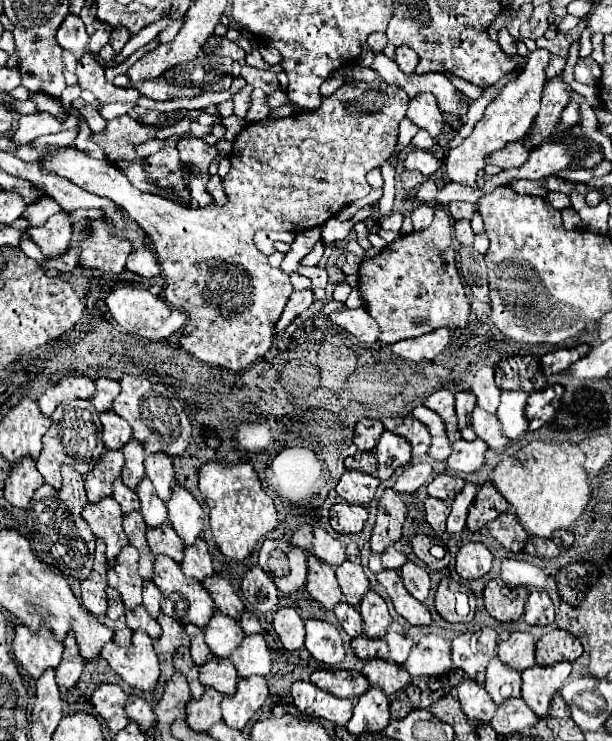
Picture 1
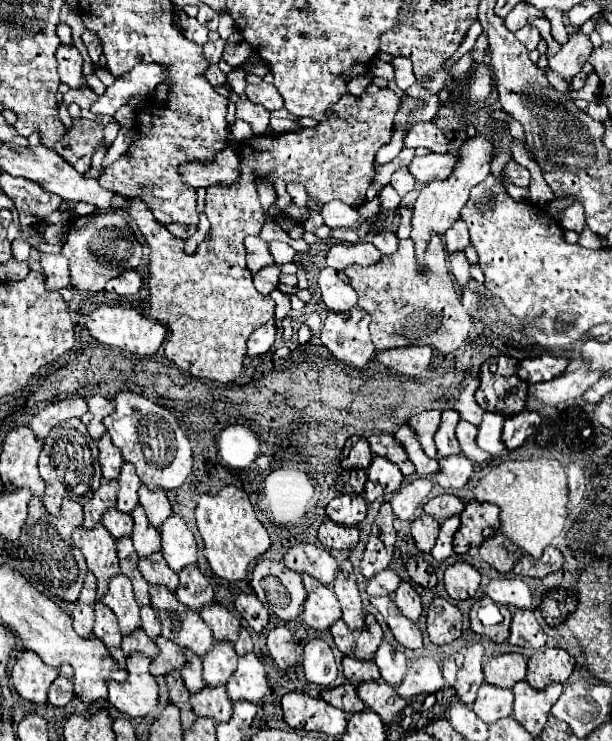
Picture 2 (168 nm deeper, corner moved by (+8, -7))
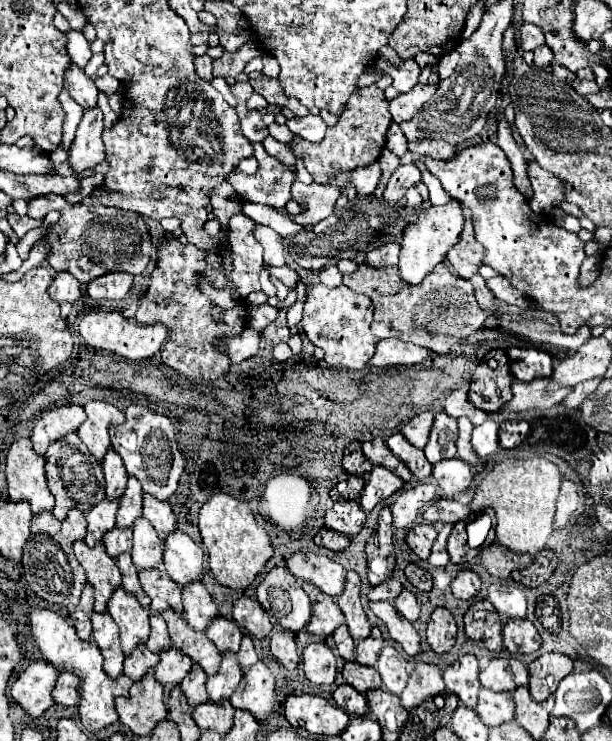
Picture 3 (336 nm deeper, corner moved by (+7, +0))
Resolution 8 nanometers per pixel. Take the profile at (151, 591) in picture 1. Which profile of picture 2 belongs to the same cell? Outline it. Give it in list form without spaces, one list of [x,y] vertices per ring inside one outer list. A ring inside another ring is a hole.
[[[148,605],[142,607],[140,609],[140,617],[142,617],[142,629],[148,633],[150,639],[156,639],[160,635],[160,621],[158,621],[154,609],[148,607]]]

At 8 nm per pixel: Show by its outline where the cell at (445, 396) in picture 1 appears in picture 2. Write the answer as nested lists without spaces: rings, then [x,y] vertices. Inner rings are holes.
[[[432,409],[432,411],[420,411],[420,413],[416,413],[408,423],[416,429],[424,453],[426,453],[428,457],[436,459],[434,435],[436,435],[436,429],[438,429],[438,425],[440,425],[440,411],[434,411],[434,409]]]

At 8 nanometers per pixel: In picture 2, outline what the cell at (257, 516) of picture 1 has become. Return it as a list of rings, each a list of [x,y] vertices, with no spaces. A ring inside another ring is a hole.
[[[226,485],[216,495],[204,493],[196,505],[198,531],[204,539],[204,557],[212,571],[228,581],[240,581],[248,573],[248,565],[270,547],[266,527],[258,521],[244,489]]]

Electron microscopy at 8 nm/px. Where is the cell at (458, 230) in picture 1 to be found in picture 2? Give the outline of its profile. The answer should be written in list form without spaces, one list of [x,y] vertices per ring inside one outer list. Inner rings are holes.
[[[452,253],[452,257],[450,257],[450,267],[452,267],[452,273],[454,273],[458,285],[464,285],[464,283],[470,279],[470,271],[468,271],[468,269],[470,269],[470,263],[468,263],[466,255],[462,255],[462,253]]]

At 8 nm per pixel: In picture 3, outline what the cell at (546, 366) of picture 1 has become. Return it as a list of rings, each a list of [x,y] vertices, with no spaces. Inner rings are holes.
[[[507,348],[509,358],[519,358],[517,364],[511,364],[513,378],[531,382],[535,378],[549,378],[553,372],[553,356],[543,350],[533,348]]]

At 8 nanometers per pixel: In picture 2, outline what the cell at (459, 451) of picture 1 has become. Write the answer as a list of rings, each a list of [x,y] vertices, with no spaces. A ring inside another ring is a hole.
[[[464,455],[442,457],[442,459],[438,459],[438,463],[440,463],[440,469],[436,473],[436,481],[444,489],[464,487],[474,471],[472,461],[468,461],[468,457],[464,457]]]

